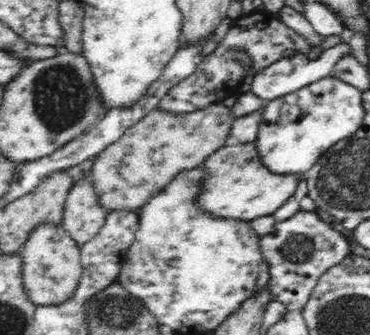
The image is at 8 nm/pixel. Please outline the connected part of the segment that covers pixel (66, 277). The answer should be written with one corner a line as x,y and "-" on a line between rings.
41,223
30,233
20,253
23,285
29,301
37,306
59,306
66,303
82,277
80,248
60,223

